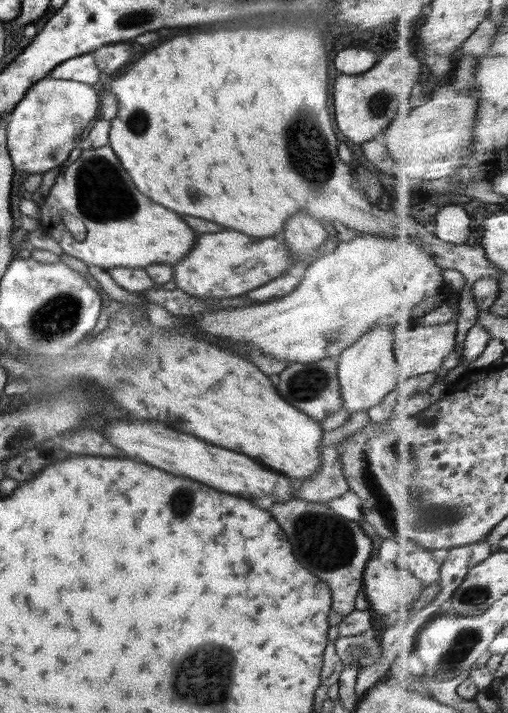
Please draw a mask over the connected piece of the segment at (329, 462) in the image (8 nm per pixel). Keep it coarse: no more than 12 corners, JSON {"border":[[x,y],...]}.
{"border":[[339,442],[322,447],[317,473],[293,498],[325,503],[351,490]]}

